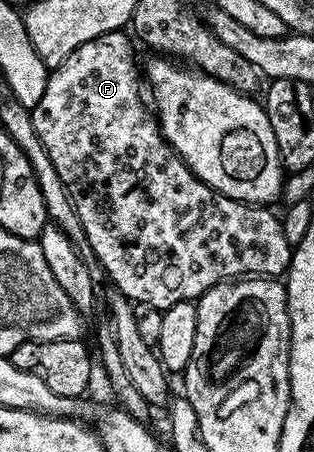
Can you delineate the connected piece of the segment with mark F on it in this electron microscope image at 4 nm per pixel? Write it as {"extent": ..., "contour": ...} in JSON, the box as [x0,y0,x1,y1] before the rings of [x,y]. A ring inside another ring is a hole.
{"extent":[30,30,292,308],"contour":[[[125,30],[120,31],[109,31],[108,33],[104,33],[100,37],[96,37],[92,41],[84,41],[84,45],[80,45],[77,47],[75,51],[71,55],[69,55],[65,61],[56,68],[53,68],[49,72],[48,78],[46,80],[46,88],[44,89],[44,93],[40,97],[40,101],[33,107],[31,110],[30,116],[32,117],[32,125],[36,129],[36,133],[40,137],[40,141],[44,145],[44,149],[48,153],[48,157],[52,161],[52,165],[56,165],[56,173],[60,173],[60,181],[64,181],[64,185],[66,186],[66,191],[70,195],[70,200],[74,203],[74,208],[76,209],[76,213],[80,217],[80,225],[84,225],[84,233],[88,237],[88,245],[92,249],[92,253],[94,254],[95,259],[97,259],[98,264],[102,267],[105,278],[107,280],[111,279],[114,284],[112,284],[113,290],[119,291],[122,295],[130,295],[132,289],[130,289],[130,275],[132,278],[138,282],[138,287],[142,291],[133,292],[132,299],[134,303],[143,303],[144,305],[152,305],[153,307],[160,308],[168,308],[172,305],[176,305],[180,301],[184,301],[185,299],[191,301],[197,301],[197,299],[203,295],[208,289],[212,289],[217,283],[225,283],[227,281],[233,281],[236,279],[241,279],[243,277],[250,276],[258,276],[258,277],[282,277],[287,274],[289,265],[290,265],[290,256],[292,254],[292,244],[286,240],[284,237],[284,229],[282,228],[281,218],[276,214],[273,215],[273,210],[267,209],[262,205],[251,205],[248,203],[241,203],[239,199],[229,199],[228,196],[222,195],[218,191],[214,191],[211,189],[204,181],[200,181],[196,176],[194,176],[194,172],[190,170],[189,167],[183,163],[182,159],[176,152],[174,148],[170,146],[169,143],[166,142],[165,137],[162,135],[161,126],[156,118],[155,112],[151,110],[148,106],[147,100],[146,103],[142,100],[142,91],[138,88],[138,79],[140,83],[140,63],[138,67],[138,63],[134,60],[134,47],[130,44],[131,36],[127,34]],[[130,167],[170,167],[167,171],[150,171],[147,175],[142,175],[138,179],[138,184],[135,187],[130,187]]]}

